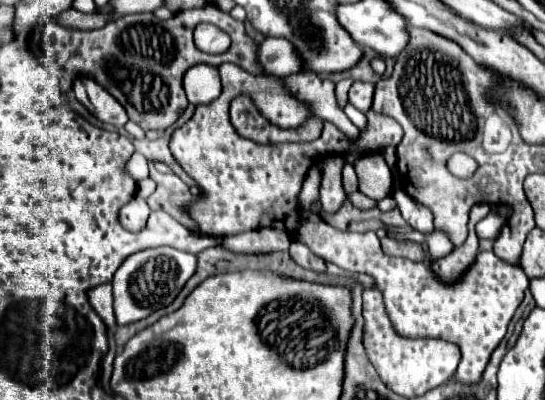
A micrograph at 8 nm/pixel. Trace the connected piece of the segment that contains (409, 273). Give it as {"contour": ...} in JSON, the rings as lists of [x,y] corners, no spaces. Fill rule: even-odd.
{"contour":[[[309,211],[299,215],[299,229],[295,233],[297,241],[305,243],[315,255],[341,269],[375,277],[375,285],[383,293],[387,313],[397,333],[403,337],[443,337],[457,343],[461,347],[461,363],[455,377],[463,383],[479,381],[493,349],[505,337],[507,325],[529,287],[529,277],[525,277],[523,269],[501,261],[493,251],[483,251],[477,255],[467,277],[461,277],[461,281],[453,285],[445,285],[435,279],[427,263],[383,255],[375,231],[337,231]]]}

